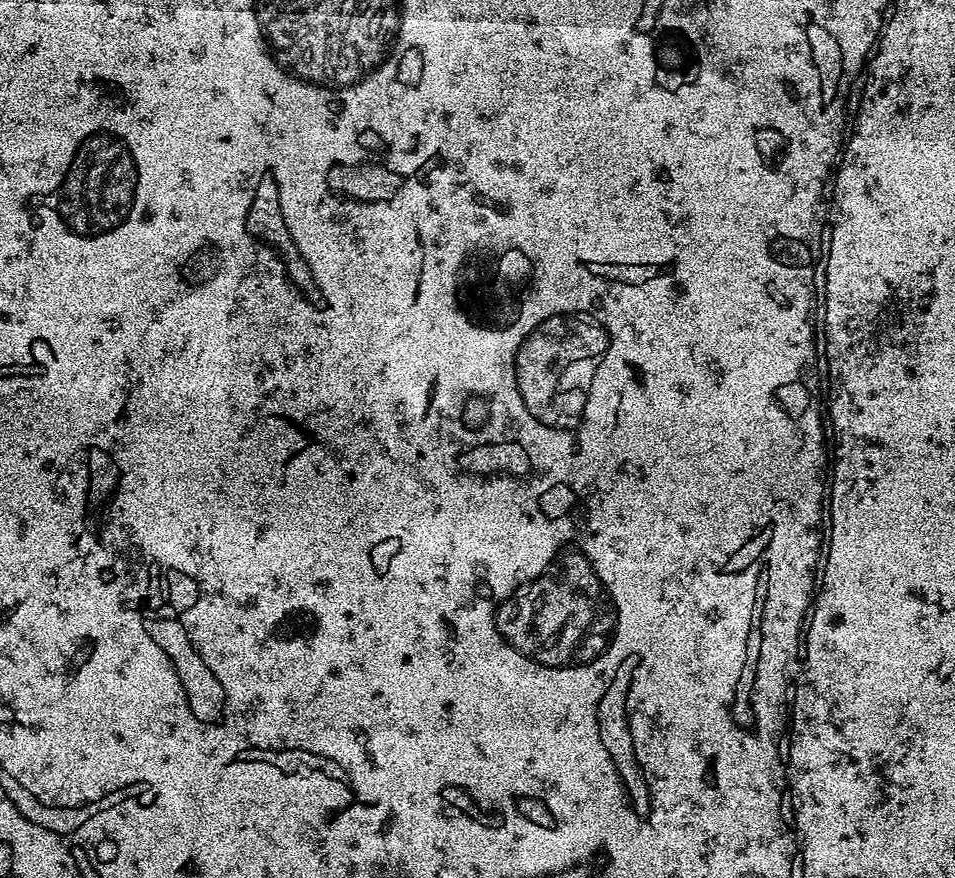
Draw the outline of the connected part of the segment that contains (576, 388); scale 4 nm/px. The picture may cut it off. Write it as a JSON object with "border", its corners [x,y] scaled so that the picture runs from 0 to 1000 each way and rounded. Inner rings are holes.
{"border":[[[616,346],[616,351],[586,351],[586,355],[565,360],[565,364],[545,383],[545,392],[536,396],[536,442],[540,442],[545,465],[553,469],[553,478],[561,478],[561,483],[574,487],[574,492],[607,497],[607,487],[616,483],[616,456],[620,456],[620,442],[624,442],[624,428],[628,428],[637,401],[641,401],[641,374],[620,355],[620,346]]]}

